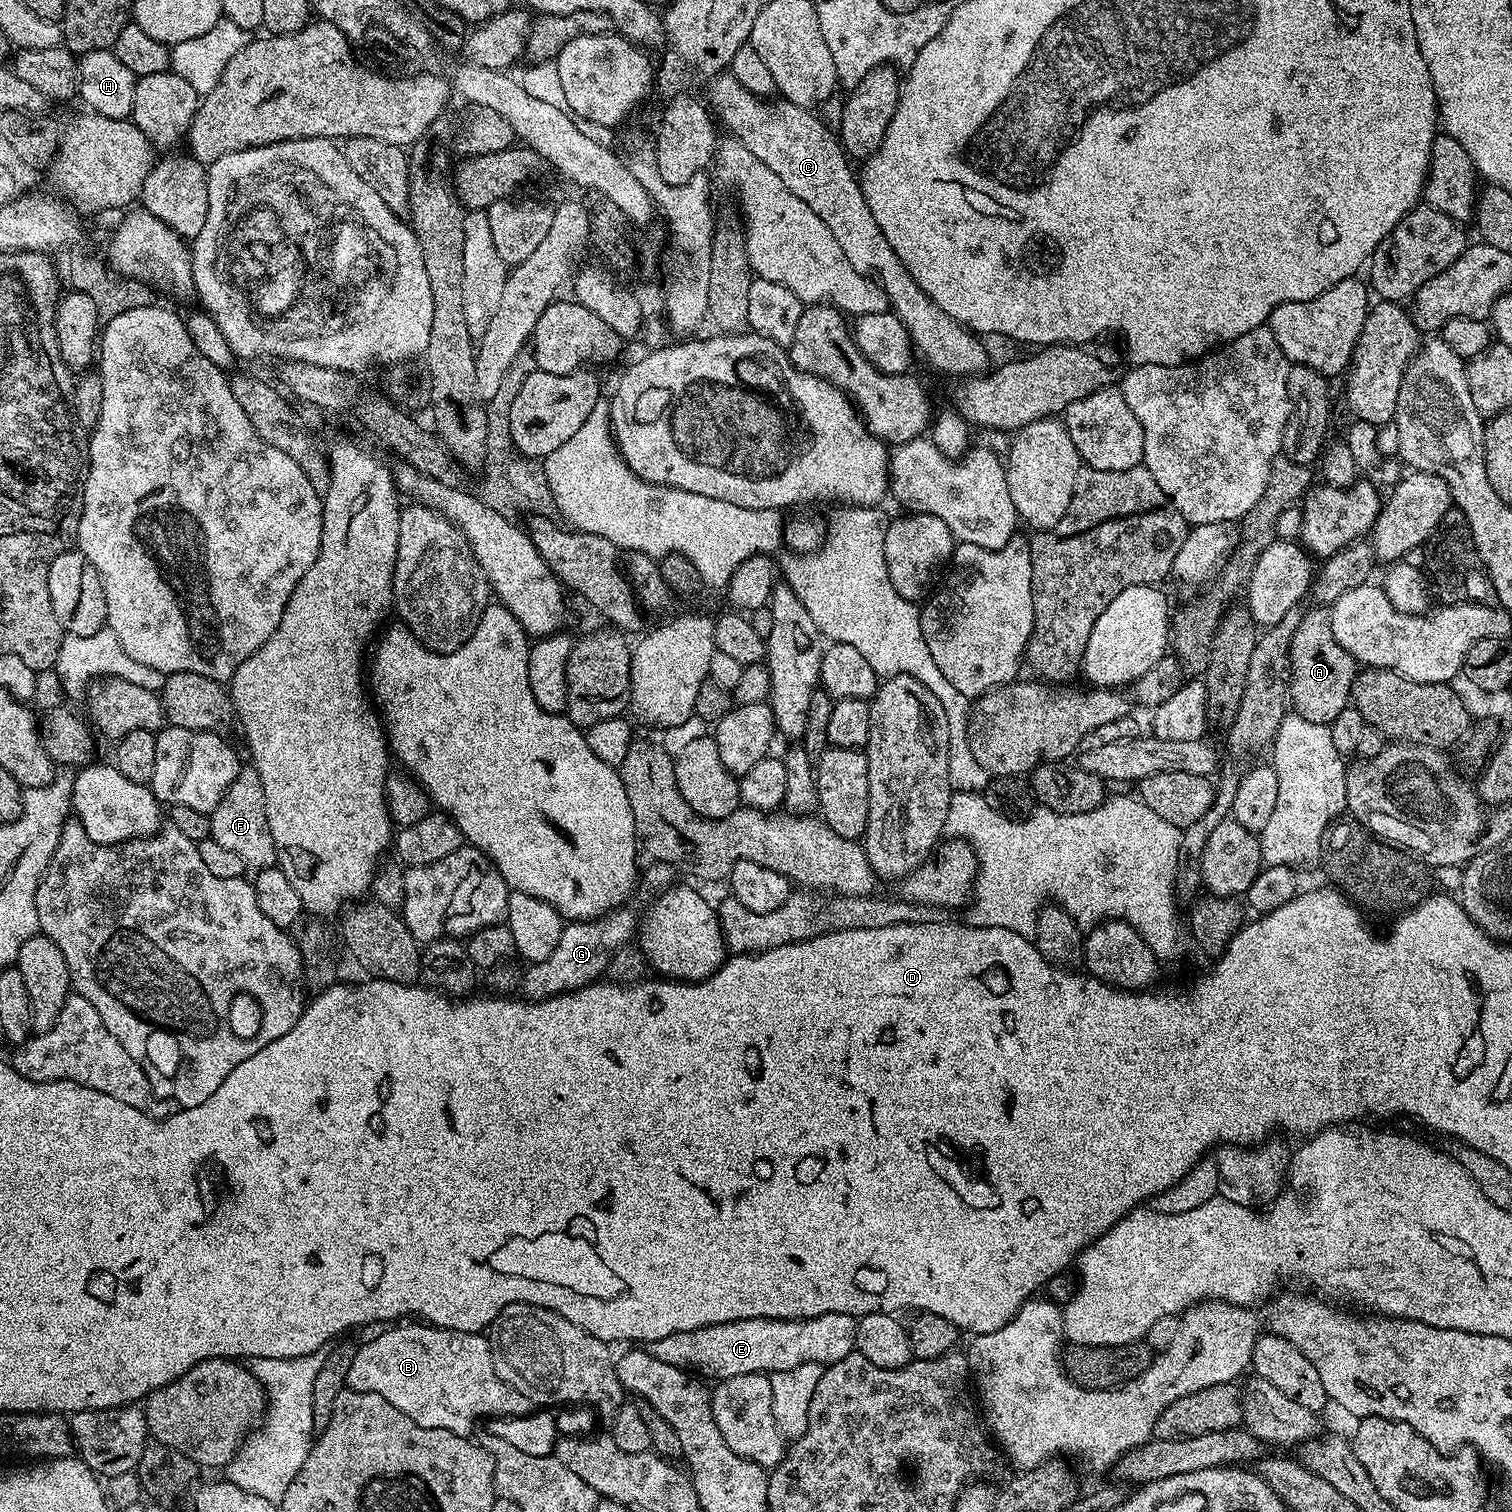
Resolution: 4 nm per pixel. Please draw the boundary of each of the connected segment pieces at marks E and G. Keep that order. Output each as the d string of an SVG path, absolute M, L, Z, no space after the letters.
M824 1314L804 1320L739 1319L737 1322L715 1323L698 1330L668 1334L664 1339L649 1341L646 1350L670 1366L678 1366L684 1371L695 1370L713 1380L758 1372L773 1375L806 1363L827 1366L848 1357L855 1351L856 1322L857 1317L848 1314Z
M617 906L595 920L573 920L565 923L562 938L558 938L558 946L554 946L550 958L527 965L522 976L522 992L528 995L525 997L532 1002L549 1000L552 996L561 996L564 992L573 992L588 984L597 983L607 973L614 953L633 939L638 920L626 909L627 907Z

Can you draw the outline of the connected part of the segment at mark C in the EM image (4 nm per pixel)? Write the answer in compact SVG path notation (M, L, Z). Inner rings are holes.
M717 74L711 77L707 99L717 119L729 128L731 135L739 140L758 162L770 166L778 178L826 226L830 226L830 234L838 238L842 252L850 258L850 264L859 272L871 274L880 283L886 294L891 311L904 323L911 334L913 345L937 368L948 376L968 378L973 374L984 374L989 371L988 352L977 333L959 324L946 310L942 310L914 282L910 270L894 254L890 242L886 242L886 234L882 234L882 226L874 218L870 206L860 189L857 173L852 172L849 157L844 145L840 143L837 133L827 128L829 125L815 111L803 108L789 100L777 99L777 104L768 98L761 98L746 90L738 78L730 74Z

